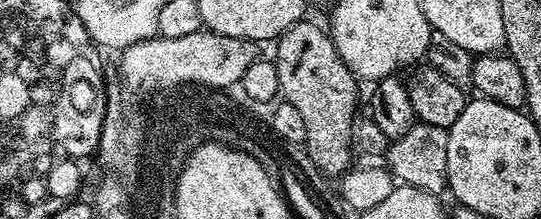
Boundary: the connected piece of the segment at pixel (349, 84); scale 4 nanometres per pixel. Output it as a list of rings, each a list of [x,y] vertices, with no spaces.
[[[301,21],[295,23],[290,29],[281,33],[280,38],[275,40],[276,55],[274,62],[278,69],[278,85],[283,102],[294,105],[302,116],[302,122],[306,124],[306,150],[312,158],[312,163],[324,175],[340,177],[353,166],[352,155],[354,148],[352,142],[353,124],[358,119],[356,113],[356,85],[358,79],[352,74],[350,68],[343,63],[338,49],[332,43],[332,36],[322,26],[316,23]]]

